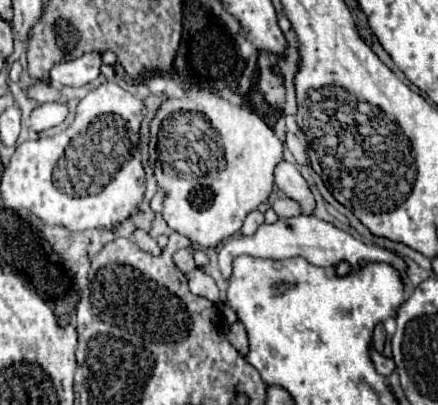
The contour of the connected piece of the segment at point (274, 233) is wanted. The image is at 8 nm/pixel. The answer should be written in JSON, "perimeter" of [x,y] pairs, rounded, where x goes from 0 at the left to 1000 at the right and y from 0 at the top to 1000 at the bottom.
{"perimeter":[[[676,533],[676,538],[639,538],[630,553],[598,553],[580,583],[548,583],[548,588],[525,588],[507,602],[507,617],[498,622],[498,647],[502,647],[502,672],[511,691],[521,691],[530,677],[530,642],[543,627],[589,627],[589,637],[671,637],[689,632],[717,657],[767,657],[772,647],[790,642],[804,657],[817,652],[817,642],[845,642],[845,647],[886,647],[913,672],[927,667],[927,652],[895,622],[863,612],[854,602],[831,602],[799,583],[795,573],[726,543],[721,533]]]}

